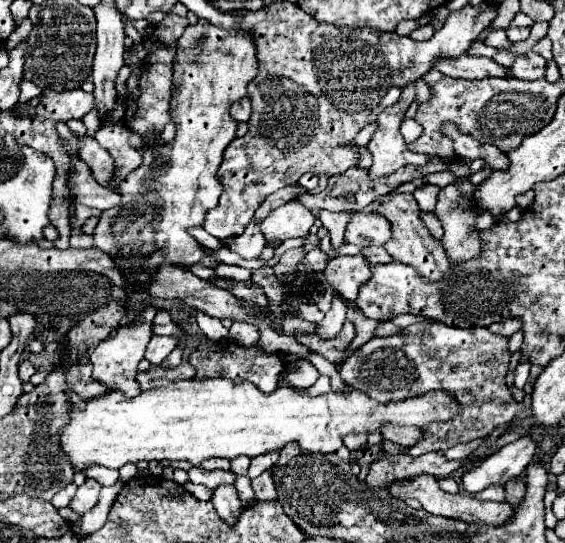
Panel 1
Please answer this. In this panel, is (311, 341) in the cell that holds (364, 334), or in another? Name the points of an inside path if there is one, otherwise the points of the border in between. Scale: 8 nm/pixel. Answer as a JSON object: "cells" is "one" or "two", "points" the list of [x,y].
{"cells":"two","points":[[345,358],[344,353],[346,352],[346,349],[349,347],[351,340],[353,340],[356,334],[355,325],[349,319],[346,319]]}

